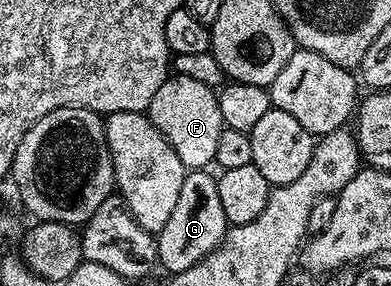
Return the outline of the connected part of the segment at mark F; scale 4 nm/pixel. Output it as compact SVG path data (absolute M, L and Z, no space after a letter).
M178 74L170 75L155 90L147 109L149 121L163 134L166 142L173 147L175 154L185 163L186 169L205 170L215 161L215 149L219 143L219 134L226 128L219 114L217 92L207 85Z

